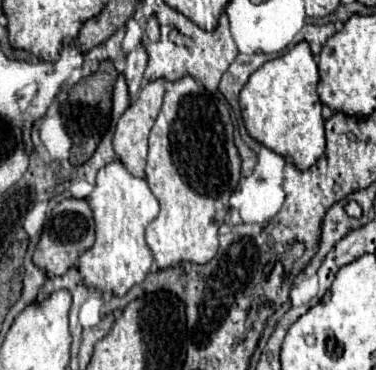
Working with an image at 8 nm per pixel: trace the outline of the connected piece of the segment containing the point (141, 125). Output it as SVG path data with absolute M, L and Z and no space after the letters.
M155 80L149 82L145 88L141 88L137 100L127 108L127 112L121 116L119 124L117 124L117 132L113 138L113 150L115 150L115 158L121 160L121 164L125 164L125 168L133 174L133 176L141 176L145 178L145 160L147 160L147 136L157 120L157 114L161 110L163 104L163 94L165 94L165 80Z

